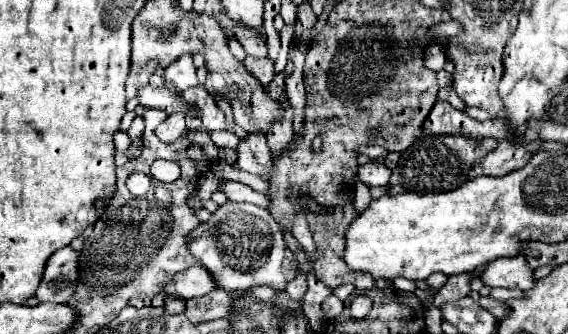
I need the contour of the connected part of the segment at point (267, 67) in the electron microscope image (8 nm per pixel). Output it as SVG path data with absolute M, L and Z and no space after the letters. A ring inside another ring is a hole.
M247 56L243 64L247 64L247 70L249 70L253 76L257 76L257 80L259 80L263 86L267 86L267 84L275 78L275 64L273 64L273 60L269 60L269 58Z

